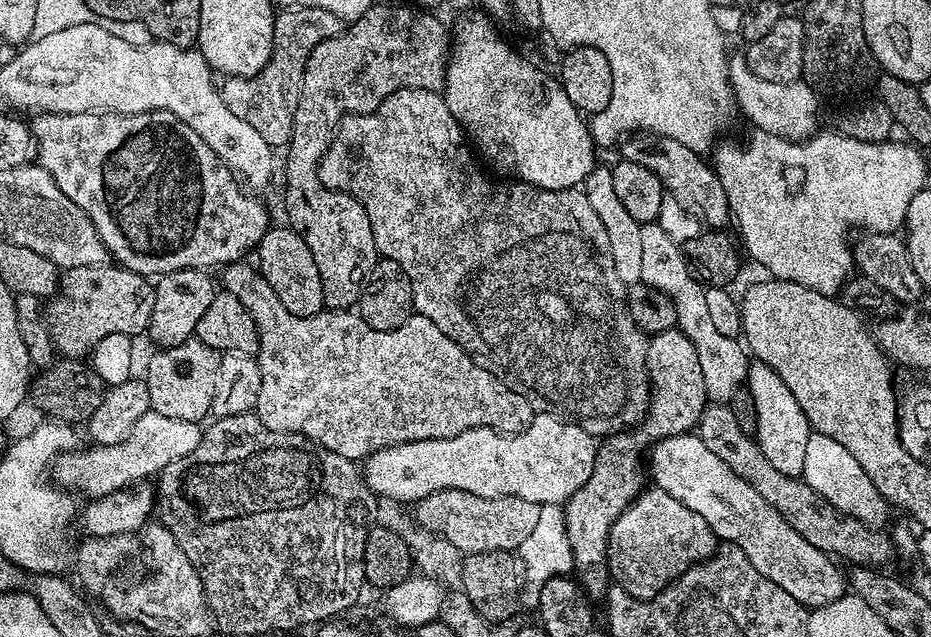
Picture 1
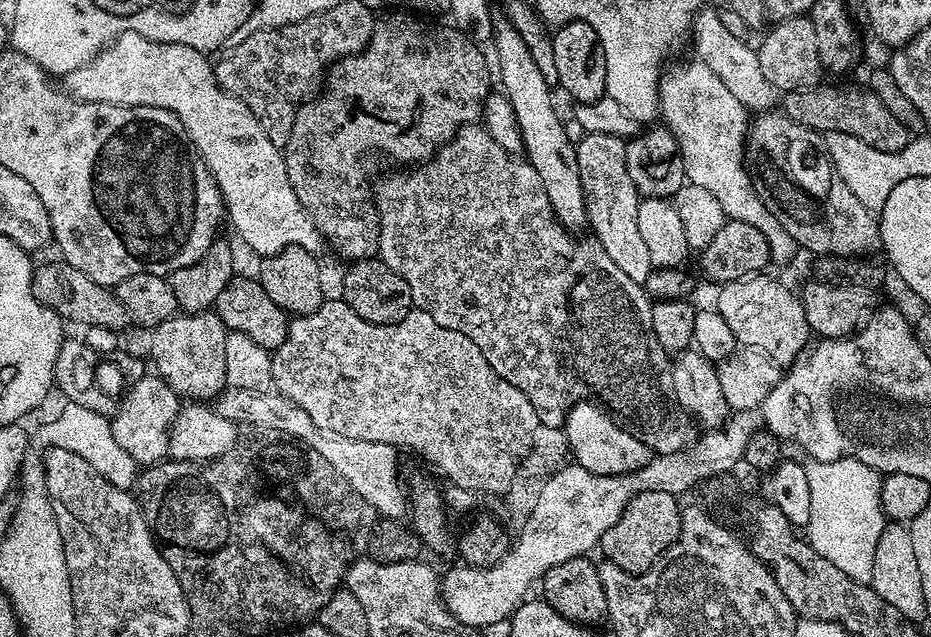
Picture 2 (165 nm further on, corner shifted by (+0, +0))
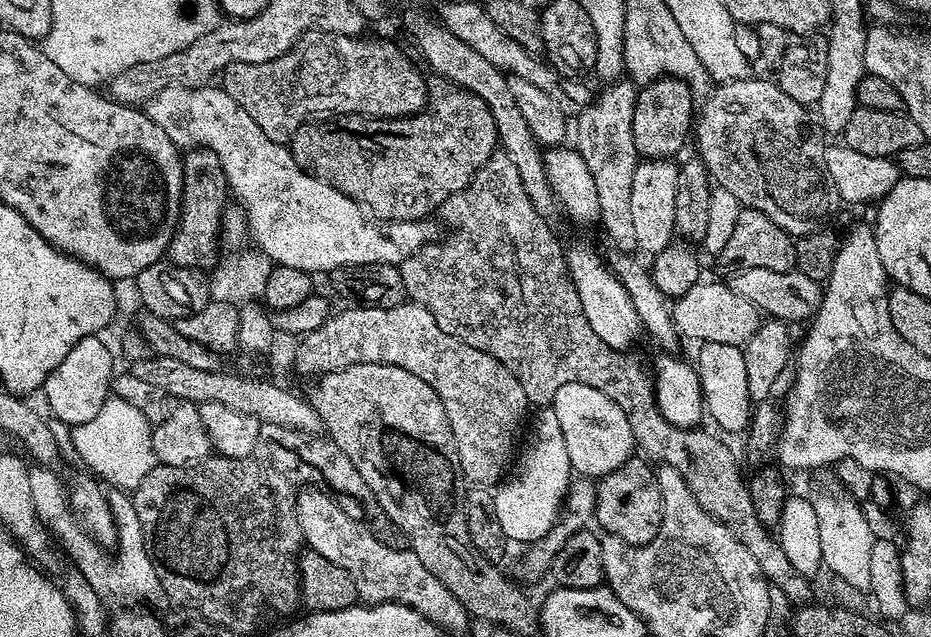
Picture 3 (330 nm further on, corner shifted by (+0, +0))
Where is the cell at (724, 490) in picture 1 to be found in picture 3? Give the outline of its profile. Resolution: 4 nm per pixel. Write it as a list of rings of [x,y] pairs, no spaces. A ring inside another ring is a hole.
[[[566,382],[566,386],[558,386],[550,407],[558,414],[558,423],[562,425],[562,439],[570,453],[573,473],[584,478],[599,478],[618,470],[622,462],[633,459],[630,422],[626,414],[622,414],[622,406],[610,402],[602,390],[594,390],[594,386],[582,382]]]

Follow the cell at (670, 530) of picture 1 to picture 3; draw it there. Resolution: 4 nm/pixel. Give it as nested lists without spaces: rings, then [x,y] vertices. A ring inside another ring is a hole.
[[[633,458],[622,462],[622,466],[618,466],[618,470],[599,477],[596,484],[594,520],[595,523],[598,522],[604,527],[603,531],[607,535],[622,538],[622,542],[627,544],[641,545],[650,542],[654,538],[654,534],[658,534],[658,530],[662,526],[662,490],[658,490],[656,468],[647,459]]]

